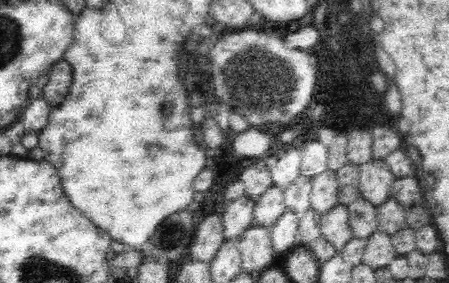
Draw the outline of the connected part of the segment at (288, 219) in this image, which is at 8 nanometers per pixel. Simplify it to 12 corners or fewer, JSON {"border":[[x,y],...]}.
{"border":[[286,209],[270,228],[275,262],[296,248],[299,218]]}

